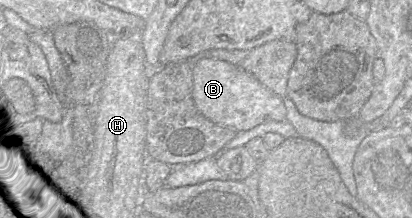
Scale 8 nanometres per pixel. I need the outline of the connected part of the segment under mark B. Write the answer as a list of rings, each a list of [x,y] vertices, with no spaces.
[[[201,58],[193,64],[192,72],[194,104],[210,121],[243,132],[267,121],[286,120],[283,98],[270,91],[245,70],[226,61]]]

